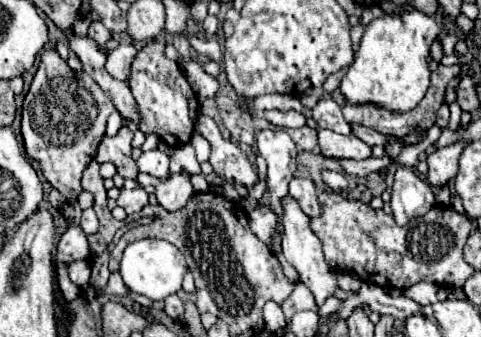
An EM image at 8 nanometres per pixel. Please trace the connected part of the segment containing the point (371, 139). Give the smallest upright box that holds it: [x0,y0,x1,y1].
[350,125,388,145]

